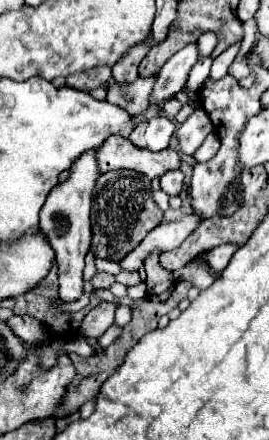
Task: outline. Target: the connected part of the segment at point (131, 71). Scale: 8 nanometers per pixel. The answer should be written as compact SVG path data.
M145 39L145 41L141 41L141 43L137 43L135 47L131 47L131 49L113 65L113 79L119 81L119 83L131 83L131 81L135 81L135 77L139 77L139 75L137 75L137 65L139 65L139 61L151 51L151 47L153 47L153 43L151 43L149 39Z

